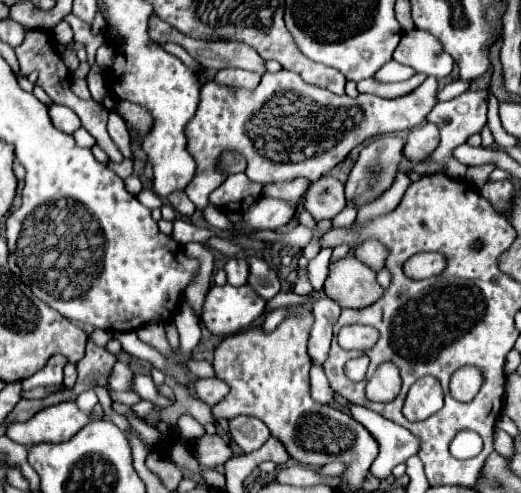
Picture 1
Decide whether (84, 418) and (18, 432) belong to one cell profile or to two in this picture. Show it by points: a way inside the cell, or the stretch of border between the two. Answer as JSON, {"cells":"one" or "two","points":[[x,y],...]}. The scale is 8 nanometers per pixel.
{"cells":"one","points":[[72,424]]}

